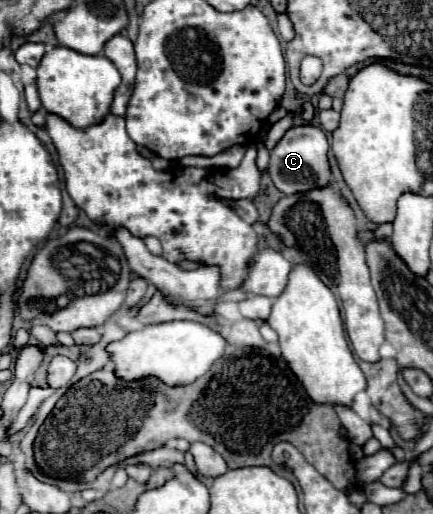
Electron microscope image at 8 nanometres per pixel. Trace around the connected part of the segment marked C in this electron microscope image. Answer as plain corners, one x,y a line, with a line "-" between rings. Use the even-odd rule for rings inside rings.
309,124
289,128
283,134
283,138
275,144
275,148
271,150
271,158
269,158
269,166
267,166
271,182
283,194
307,192
307,190
331,184
331,170
329,170
327,150
329,150
327,136
321,128
315,128
315,126
309,126

